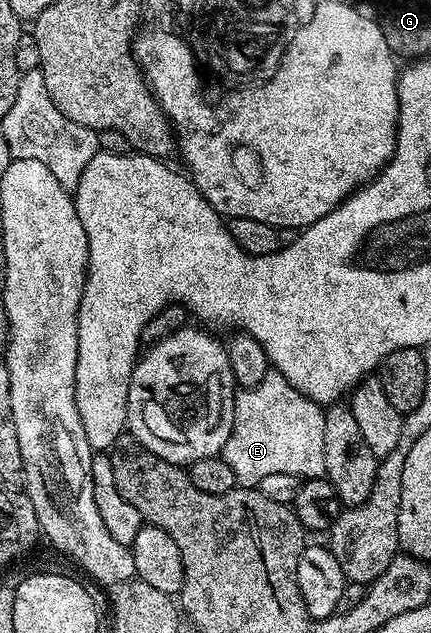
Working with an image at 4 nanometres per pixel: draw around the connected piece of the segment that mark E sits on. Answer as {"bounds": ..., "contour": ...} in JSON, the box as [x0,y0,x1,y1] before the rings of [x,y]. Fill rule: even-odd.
{"bounds":[222,371,324,487],"contour":[[[269,371],[260,383],[249,389],[241,388],[236,402],[231,402],[232,430],[226,433],[222,441],[224,462],[234,471],[237,482],[252,487],[266,475],[282,475],[285,473],[295,479],[324,477],[324,409],[314,404],[293,387],[280,373]]]}

